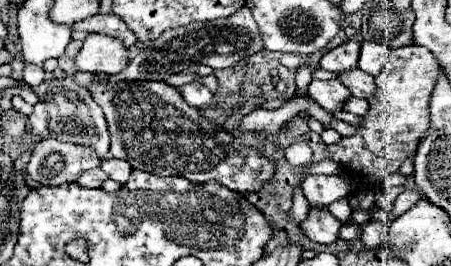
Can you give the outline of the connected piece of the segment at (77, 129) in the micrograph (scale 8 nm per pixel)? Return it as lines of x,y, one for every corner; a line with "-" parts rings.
69,76
69,78
51,78
51,80
45,80
41,86
33,86
31,90
39,96
39,102
35,104
33,114
29,116
29,122
31,122
35,134
39,134
41,138
57,138
61,142
73,142
73,144
93,148
93,152
97,154
99,160
105,160
109,156
109,130
107,130
107,124
105,124
105,116
103,116
99,104
91,100
89,90
83,88
83,86
77,86
73,82
73,76

